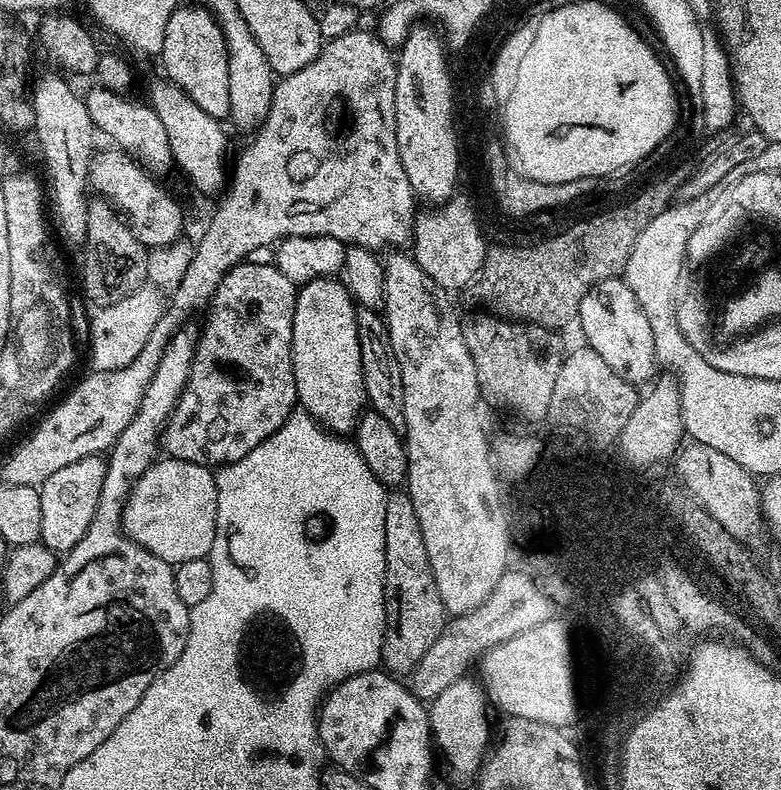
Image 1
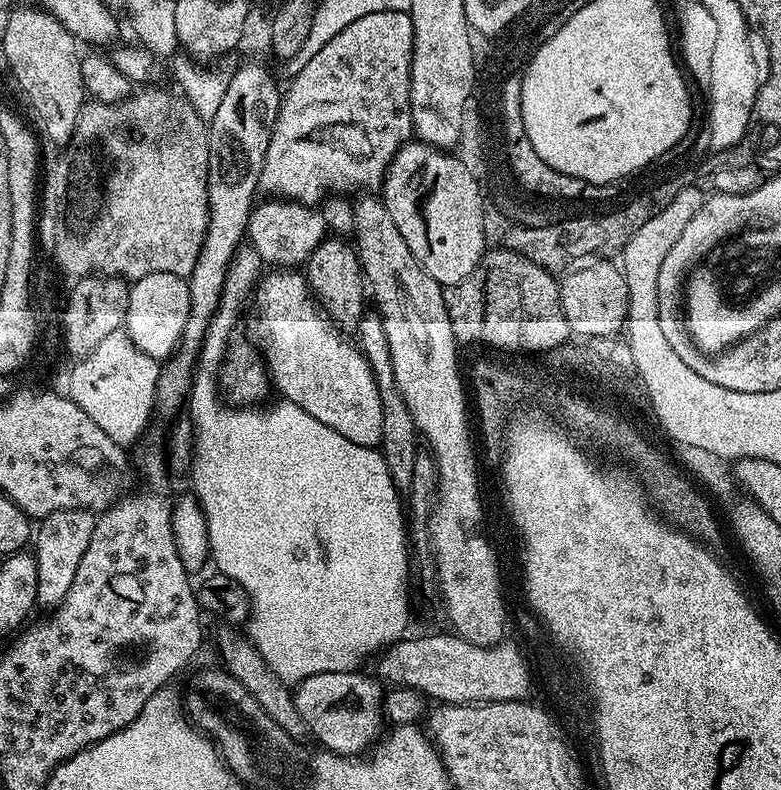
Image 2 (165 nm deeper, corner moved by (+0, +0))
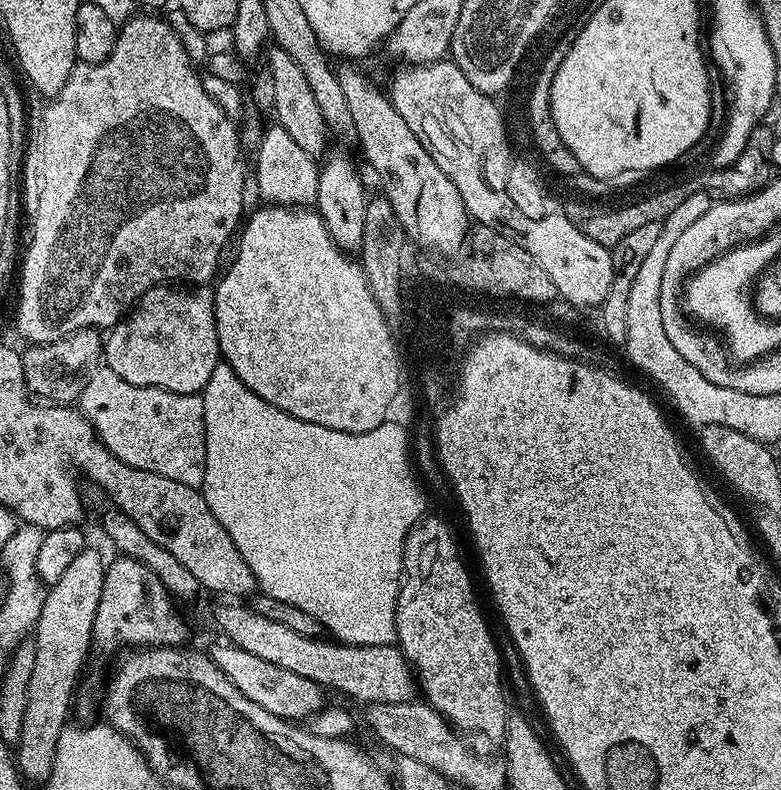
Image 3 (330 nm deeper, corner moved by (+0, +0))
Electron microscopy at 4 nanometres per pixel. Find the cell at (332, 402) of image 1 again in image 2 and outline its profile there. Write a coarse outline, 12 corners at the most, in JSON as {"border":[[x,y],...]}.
{"border":[[326,238],[302,275],[324,315],[355,330],[366,311],[357,249]]}

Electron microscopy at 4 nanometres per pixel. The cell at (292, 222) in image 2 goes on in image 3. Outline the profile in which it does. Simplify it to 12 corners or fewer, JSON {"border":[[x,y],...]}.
{"border":[[282,126],[265,127],[256,188],[268,206],[312,206],[317,161]]}

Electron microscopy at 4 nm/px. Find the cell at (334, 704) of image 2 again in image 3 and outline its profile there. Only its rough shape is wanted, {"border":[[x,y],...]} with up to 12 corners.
{"border":[[233,644],[214,666],[270,714],[307,721],[325,689]]}

